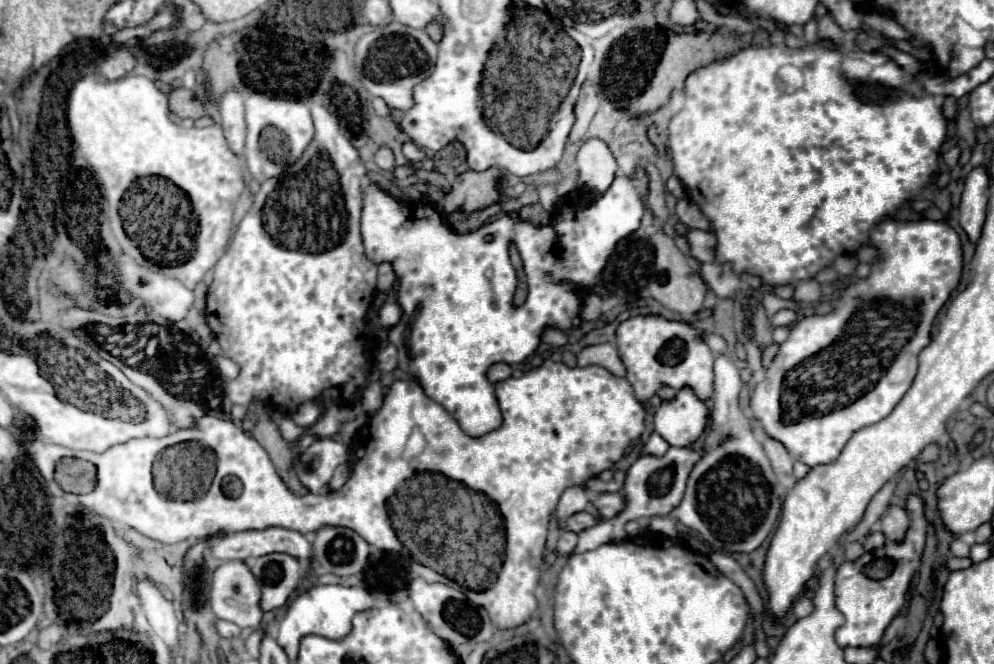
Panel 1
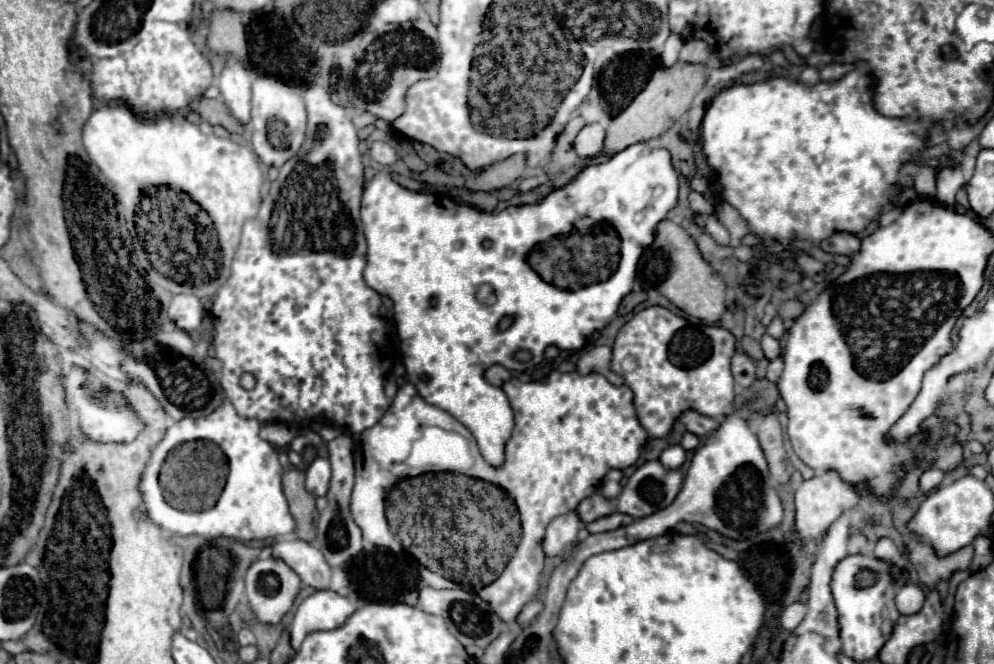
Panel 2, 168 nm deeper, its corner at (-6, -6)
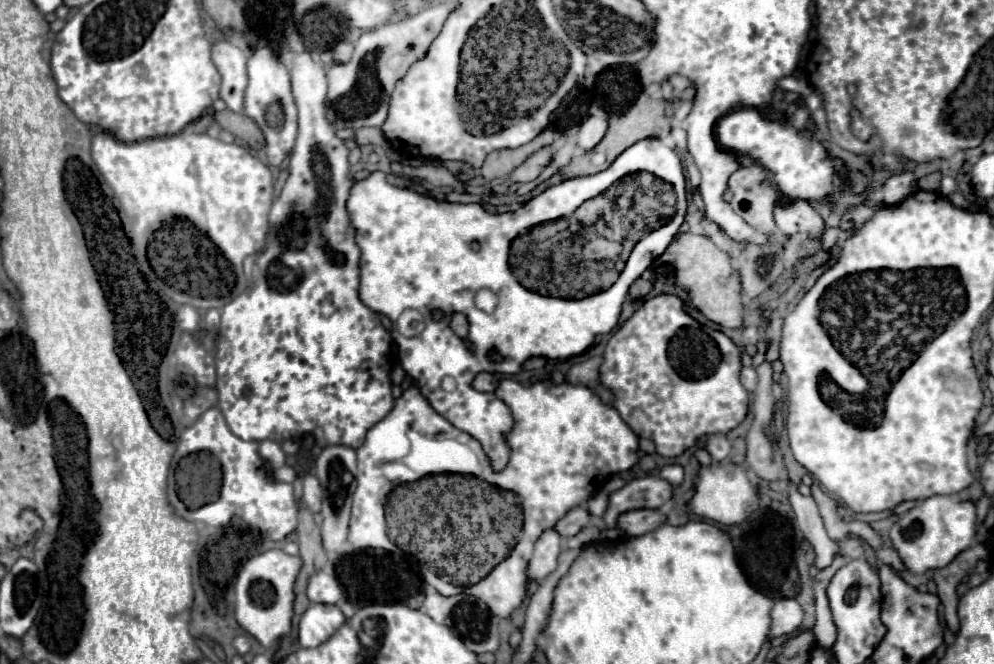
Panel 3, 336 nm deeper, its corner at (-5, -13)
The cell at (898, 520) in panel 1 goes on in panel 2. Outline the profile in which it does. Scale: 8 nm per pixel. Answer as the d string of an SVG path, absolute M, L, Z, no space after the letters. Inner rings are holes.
M916 543L910 549L910 563L914 565L920 581L924 581L928 587L934 587L942 579L950 579L952 573L964 571L970 567L974 557L974 547L962 547L956 553L948 557L936 557L934 549L924 543Z

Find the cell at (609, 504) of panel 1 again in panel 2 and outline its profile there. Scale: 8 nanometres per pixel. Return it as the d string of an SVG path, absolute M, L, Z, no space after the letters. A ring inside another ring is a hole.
M598 493L590 495L588 499L584 499L576 509L576 515L582 523L590 523L590 521L596 521L600 517L606 517L612 513L612 507L610 507L610 501Z

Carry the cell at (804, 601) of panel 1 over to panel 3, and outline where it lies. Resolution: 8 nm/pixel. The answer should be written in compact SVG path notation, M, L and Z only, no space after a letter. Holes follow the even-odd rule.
M777 600L771 610L771 636L795 632L803 622L803 608L793 600Z

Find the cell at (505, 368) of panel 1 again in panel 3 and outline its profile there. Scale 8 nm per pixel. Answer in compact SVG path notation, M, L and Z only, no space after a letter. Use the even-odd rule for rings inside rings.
M481 372L475 376L475 382L473 382L473 388L475 390L481 390L481 392L495 392L499 384L499 378L495 374L489 374L489 372Z

